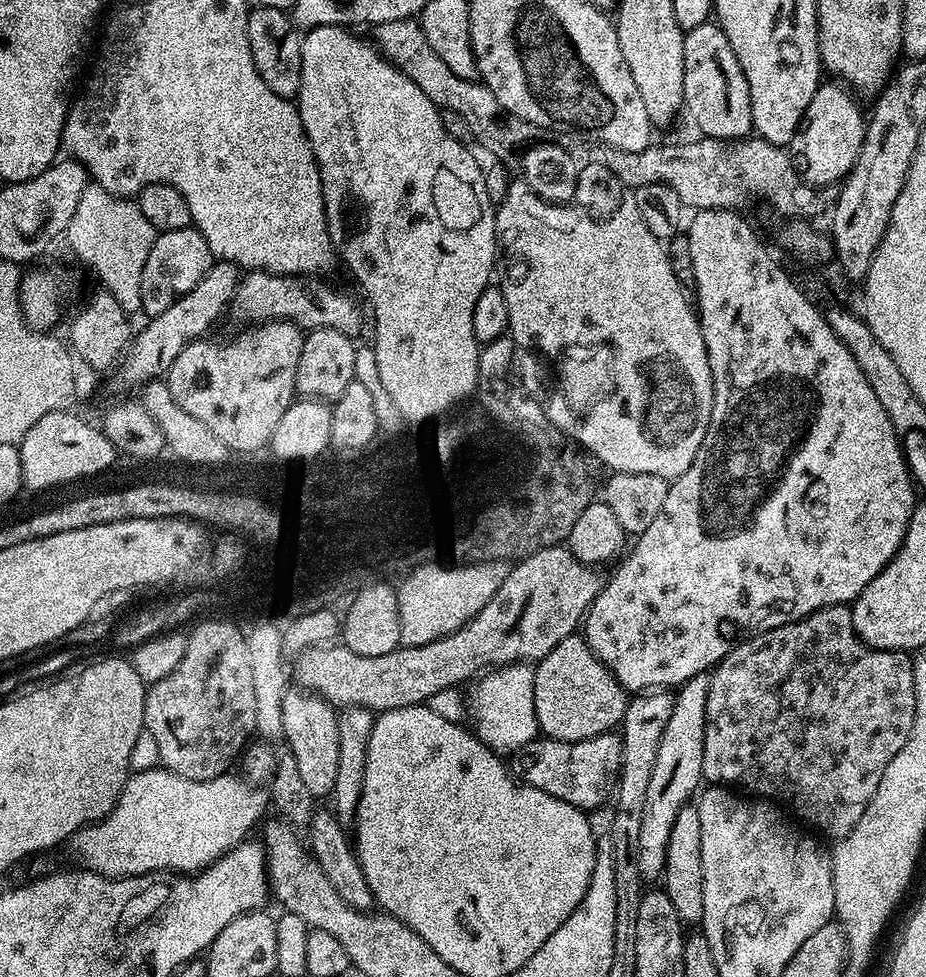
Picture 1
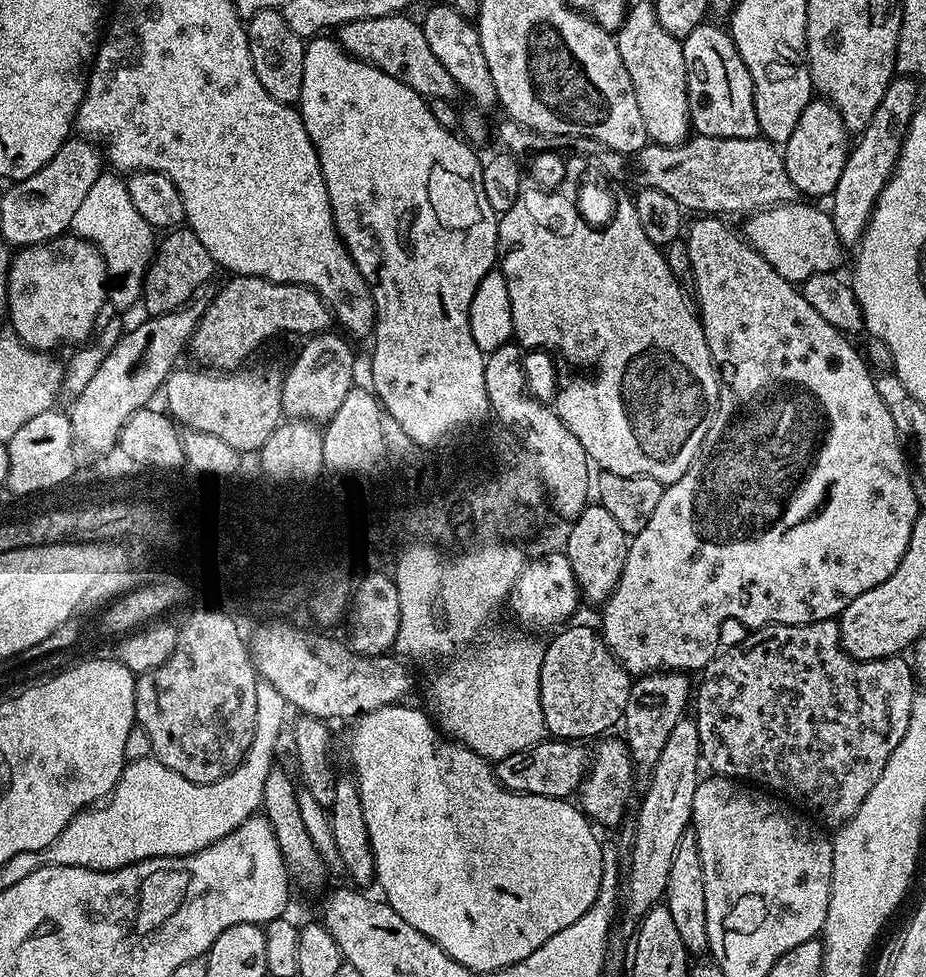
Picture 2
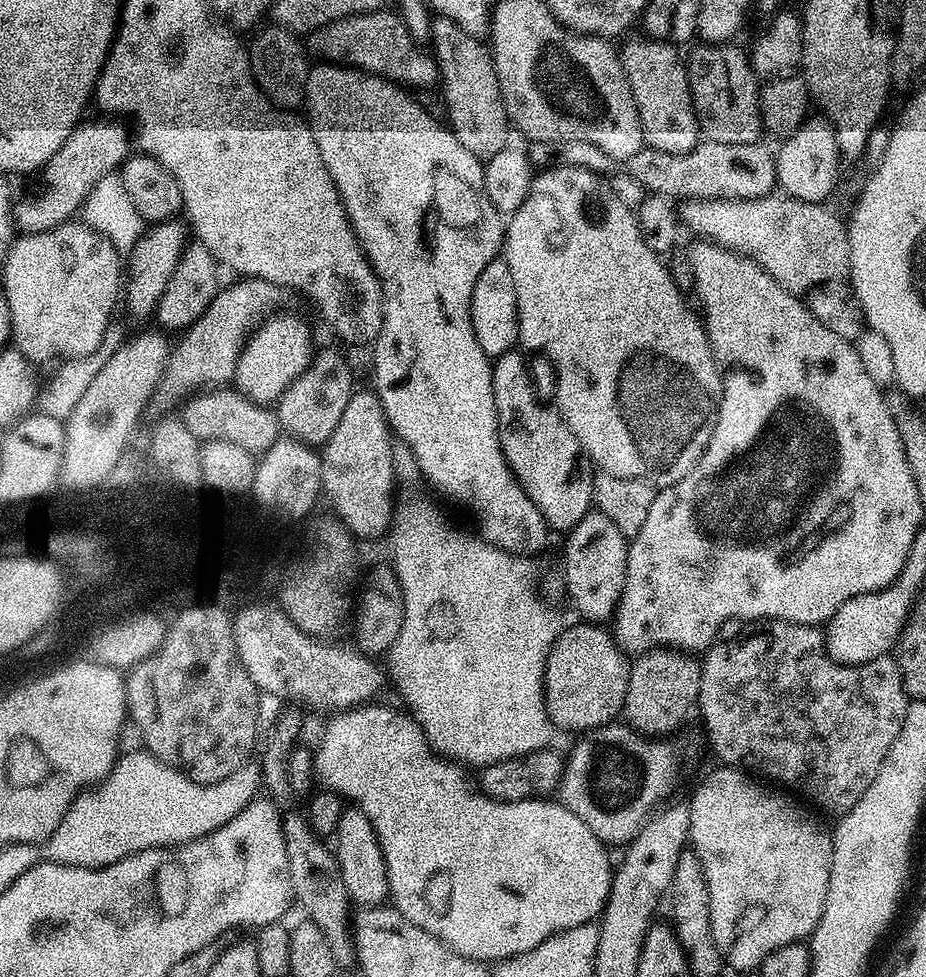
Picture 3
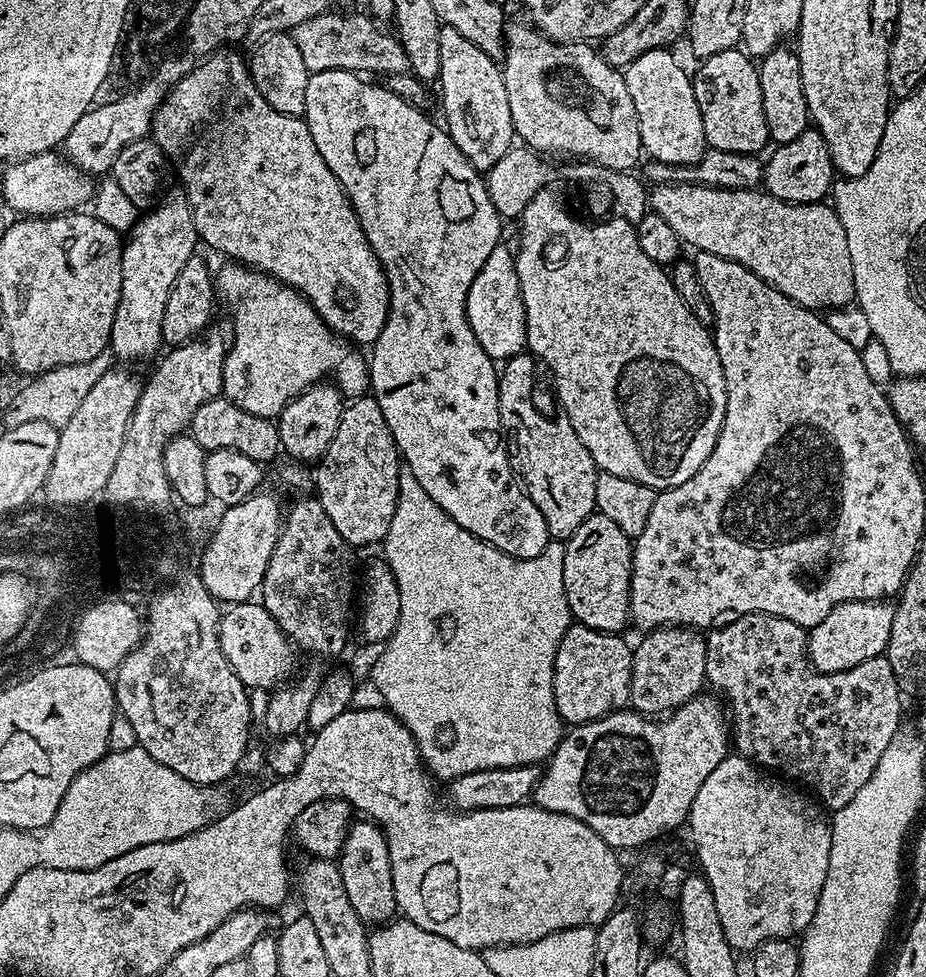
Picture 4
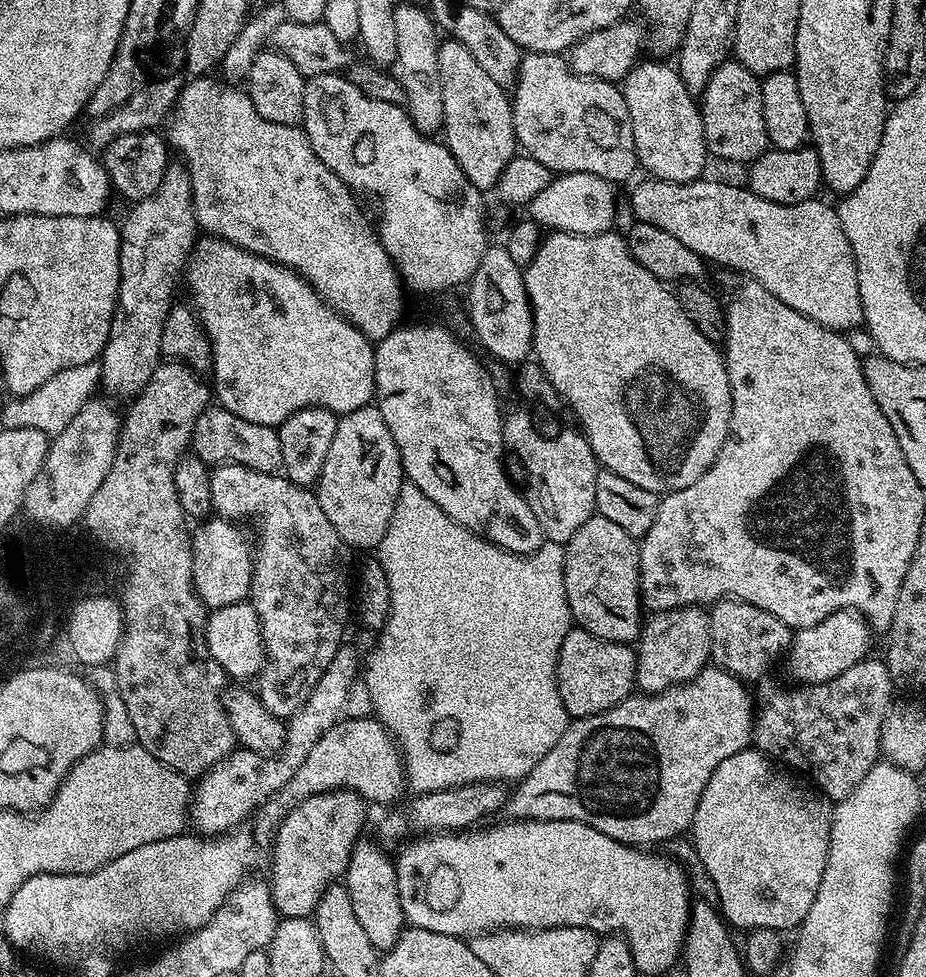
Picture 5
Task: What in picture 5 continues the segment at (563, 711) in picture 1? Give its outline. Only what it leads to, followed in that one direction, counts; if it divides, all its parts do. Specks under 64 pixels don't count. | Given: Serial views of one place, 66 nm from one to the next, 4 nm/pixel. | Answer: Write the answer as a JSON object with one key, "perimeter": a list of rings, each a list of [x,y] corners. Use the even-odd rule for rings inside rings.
{"perimeter":[[[584,626],[569,628],[566,638],[562,638],[562,650],[558,654],[556,667],[558,694],[562,694],[562,706],[566,706],[569,717],[593,716],[621,704],[636,688],[636,650],[631,643],[619,644],[616,640],[598,638]]]}

